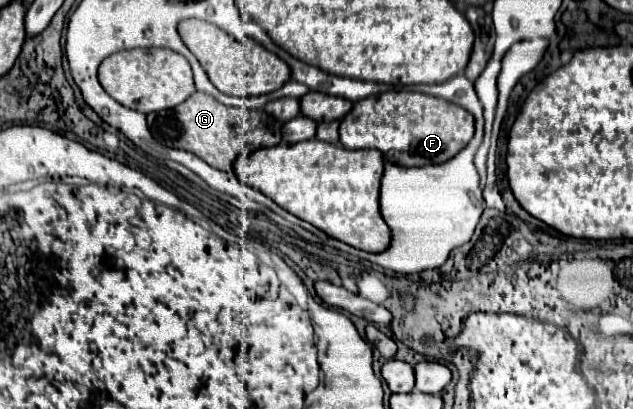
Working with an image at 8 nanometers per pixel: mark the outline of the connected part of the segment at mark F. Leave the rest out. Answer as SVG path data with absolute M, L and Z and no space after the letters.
M389 90L355 102L351 114L347 114L339 126L345 148L377 148L387 162L399 166L445 164L469 144L473 134L475 120L471 112L443 98L409 90Z

